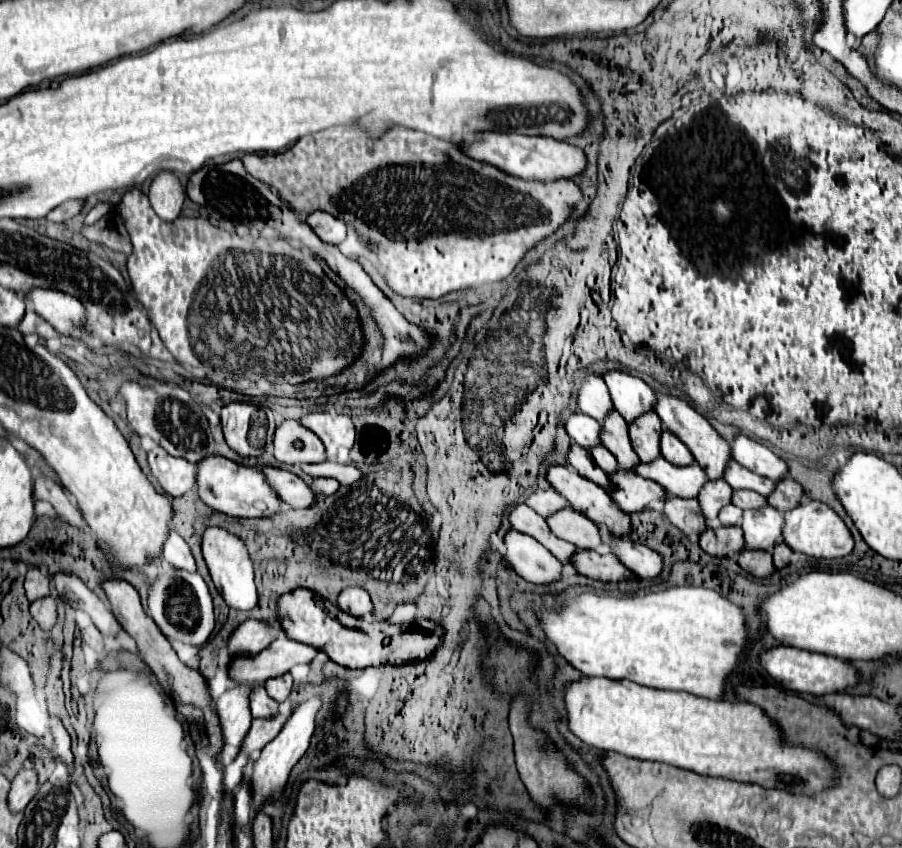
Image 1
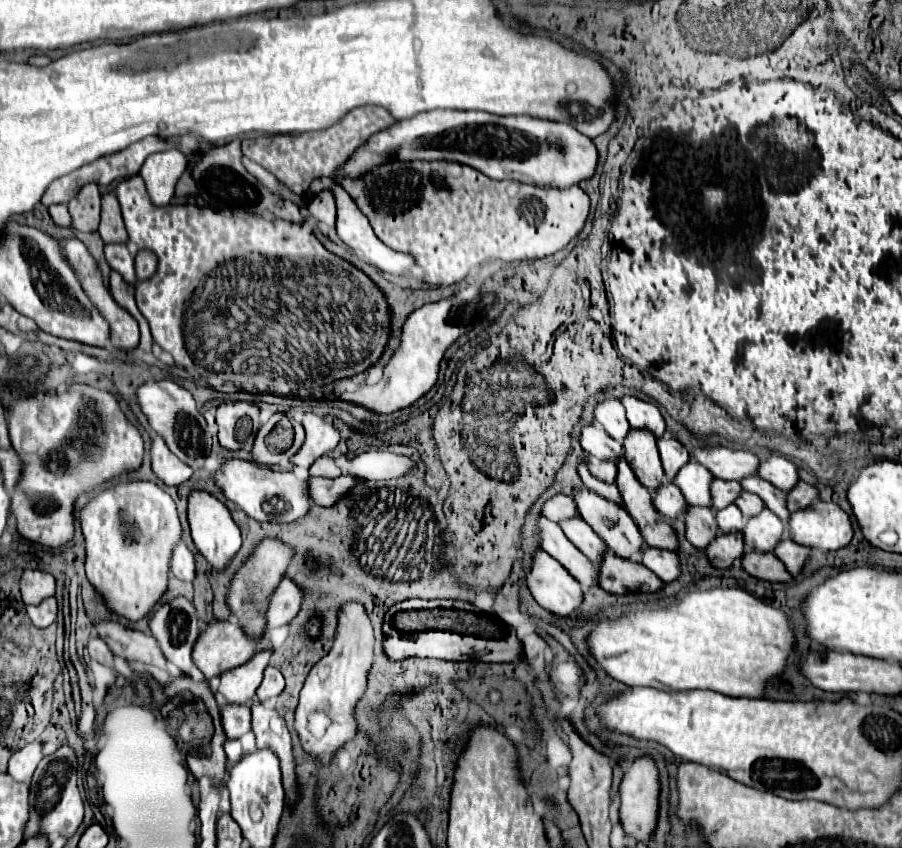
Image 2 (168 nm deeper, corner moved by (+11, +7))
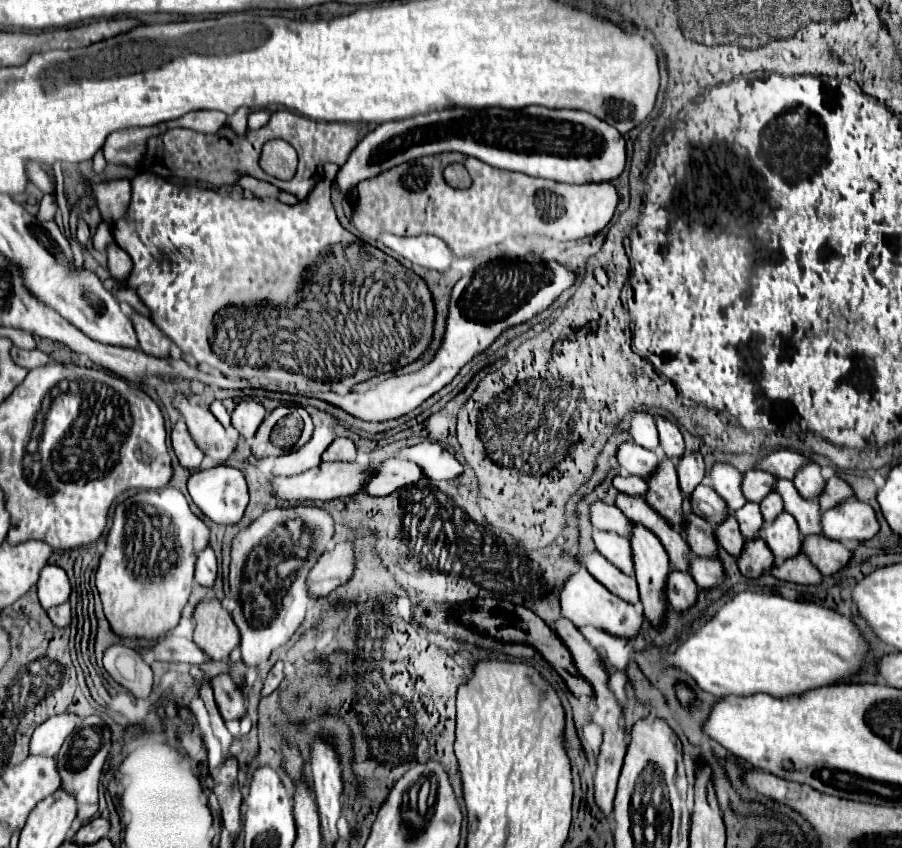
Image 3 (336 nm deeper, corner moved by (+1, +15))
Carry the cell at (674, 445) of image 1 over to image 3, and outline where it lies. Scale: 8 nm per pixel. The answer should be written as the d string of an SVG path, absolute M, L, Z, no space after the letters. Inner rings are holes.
M687 452L679 462L677 462L677 474L679 474L679 488L683 496L689 496L697 484L705 478L705 464L699 452Z

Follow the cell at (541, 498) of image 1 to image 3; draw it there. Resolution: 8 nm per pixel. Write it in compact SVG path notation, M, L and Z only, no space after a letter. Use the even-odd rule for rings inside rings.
M595 502L591 506L591 522L597 530L607 530L607 532L617 532L619 536L629 538L633 524L629 518L615 506L607 506L603 502Z

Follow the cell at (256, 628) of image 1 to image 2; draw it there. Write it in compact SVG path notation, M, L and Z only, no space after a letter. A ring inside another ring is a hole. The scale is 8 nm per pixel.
M283 578L275 592L269 596L267 610L265 610L265 630L283 626L295 618L301 606L301 590L295 586L293 580Z

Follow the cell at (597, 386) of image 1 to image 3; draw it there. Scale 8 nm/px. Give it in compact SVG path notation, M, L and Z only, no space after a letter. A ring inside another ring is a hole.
M635 412L631 420L631 436L633 440L649 450L659 448L659 436L657 436L657 426L655 420L647 412Z

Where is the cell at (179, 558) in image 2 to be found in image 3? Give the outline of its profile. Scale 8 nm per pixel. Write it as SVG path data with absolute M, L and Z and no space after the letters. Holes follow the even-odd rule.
M205 548L199 558L197 558L197 566L195 566L195 580L201 584L201 586L207 586L211 588L213 582L217 578L217 558L213 554L211 548Z

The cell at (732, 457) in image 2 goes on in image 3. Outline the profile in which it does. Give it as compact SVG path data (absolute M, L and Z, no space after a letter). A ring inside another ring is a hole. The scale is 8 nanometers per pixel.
M777 450L777 452L771 452L765 458L761 458L761 462L757 464L757 468L765 470L765 472L771 472L777 478L789 478L789 480L793 480L795 474L797 474L797 468L801 468L801 464L807 464L807 462L809 462L809 458L805 458L799 452Z

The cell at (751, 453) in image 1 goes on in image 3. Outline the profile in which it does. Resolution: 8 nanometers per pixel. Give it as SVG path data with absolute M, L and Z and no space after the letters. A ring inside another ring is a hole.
M809 462L797 472L793 484L797 492L801 492L801 496L805 496L807 500L817 500L821 488L825 488L825 478L821 476L821 468L815 462Z

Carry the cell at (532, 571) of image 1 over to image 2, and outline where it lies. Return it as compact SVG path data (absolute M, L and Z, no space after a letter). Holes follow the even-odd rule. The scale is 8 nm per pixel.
M537 548L531 552L531 566L529 570L525 572L525 582L533 594L533 598L549 612L553 614L559 614L559 616L567 616L571 614L579 604L581 604L581 596L583 596L583 590L581 590L581 584L559 564L555 562L545 550Z

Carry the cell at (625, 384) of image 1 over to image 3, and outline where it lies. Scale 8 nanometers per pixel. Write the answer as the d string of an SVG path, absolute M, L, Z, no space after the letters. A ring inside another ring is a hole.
M657 418L655 422L657 422L661 448L663 448L665 456L669 460L681 460L681 456L685 454L685 442L683 442L683 436L681 436L679 428L665 418Z

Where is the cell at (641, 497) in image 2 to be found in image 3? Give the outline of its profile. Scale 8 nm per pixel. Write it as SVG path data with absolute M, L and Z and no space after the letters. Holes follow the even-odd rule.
M689 512L687 514L687 522L683 526L683 536L689 544L689 548L693 550L693 554L697 556L717 556L719 544L717 538L713 536L713 526L709 522L705 522L701 516Z

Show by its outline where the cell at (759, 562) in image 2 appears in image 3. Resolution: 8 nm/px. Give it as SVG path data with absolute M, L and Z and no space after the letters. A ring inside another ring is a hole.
M799 554L791 560L785 560L781 566L775 566L771 570L771 574L779 580L793 582L793 584L805 584L805 586L823 582L823 574L811 564L811 560L805 554Z

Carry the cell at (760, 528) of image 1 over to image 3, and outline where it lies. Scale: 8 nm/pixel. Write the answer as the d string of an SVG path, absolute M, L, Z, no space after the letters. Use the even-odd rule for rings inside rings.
M783 512L773 524L765 524L761 530L761 538L771 548L775 562L789 560L789 556L797 556L801 552L801 532L791 514Z

